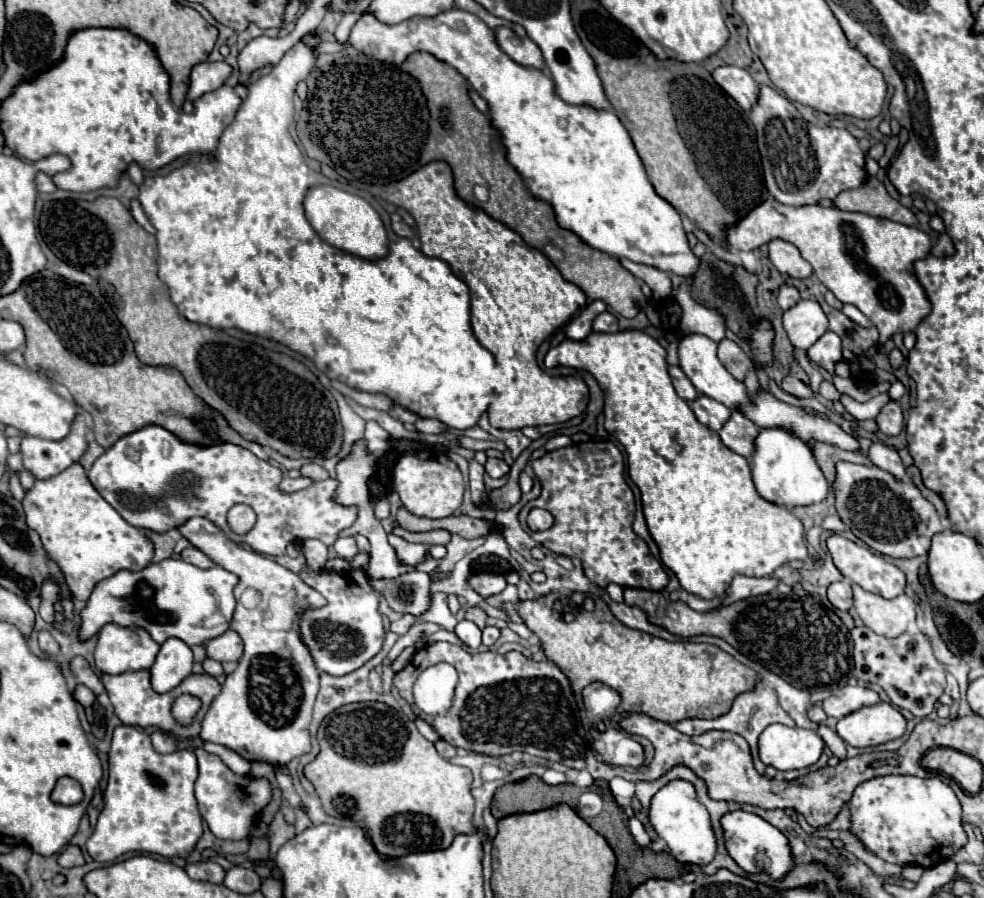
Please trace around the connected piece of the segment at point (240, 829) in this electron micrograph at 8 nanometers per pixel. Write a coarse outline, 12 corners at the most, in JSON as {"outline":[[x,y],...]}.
{"outline":[[199,761],[199,813],[219,839],[249,839],[271,801],[267,777]]}

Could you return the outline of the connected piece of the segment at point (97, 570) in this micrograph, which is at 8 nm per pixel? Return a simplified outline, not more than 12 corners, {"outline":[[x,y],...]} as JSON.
{"outline":[[75,463],[35,481],[27,525],[73,599],[153,561]]}

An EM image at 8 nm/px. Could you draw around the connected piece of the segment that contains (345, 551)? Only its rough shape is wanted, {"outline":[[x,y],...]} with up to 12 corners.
{"outline":[[353,537],[335,541],[335,551],[343,559],[353,559]]}

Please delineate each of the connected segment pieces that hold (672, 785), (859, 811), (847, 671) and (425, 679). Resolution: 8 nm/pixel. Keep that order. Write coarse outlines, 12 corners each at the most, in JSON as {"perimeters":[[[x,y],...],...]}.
{"perimeters":[[[693,783],[651,799],[649,821],[677,861],[705,867],[717,839]],[[937,775],[855,789],[855,837],[895,865],[933,867],[965,845]],[[777,591],[699,613],[661,593],[625,603],[673,635],[715,635],[803,691],[843,687],[849,629]],[[439,663],[415,685],[415,705],[445,715],[453,703],[457,671]]]}

